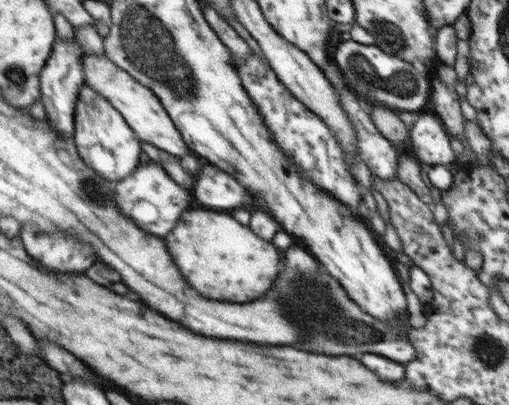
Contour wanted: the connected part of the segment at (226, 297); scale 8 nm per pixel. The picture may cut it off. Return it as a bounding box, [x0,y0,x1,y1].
[164,210,282,302]

